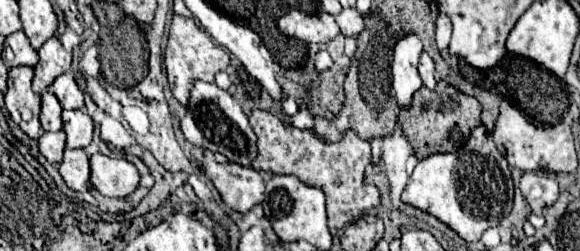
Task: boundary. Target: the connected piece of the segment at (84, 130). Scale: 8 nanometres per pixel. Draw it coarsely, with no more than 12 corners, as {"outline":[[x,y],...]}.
{"outline":[[82,110],[62,112],[66,148],[92,142],[92,118]]}

